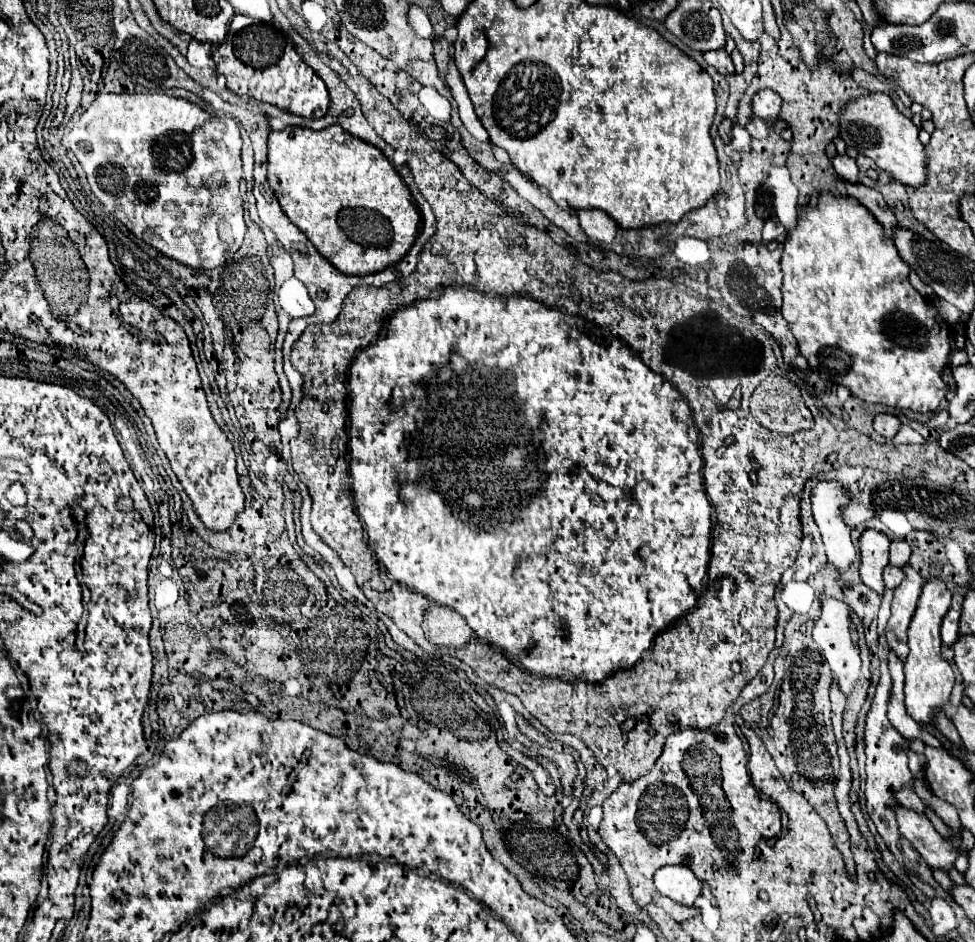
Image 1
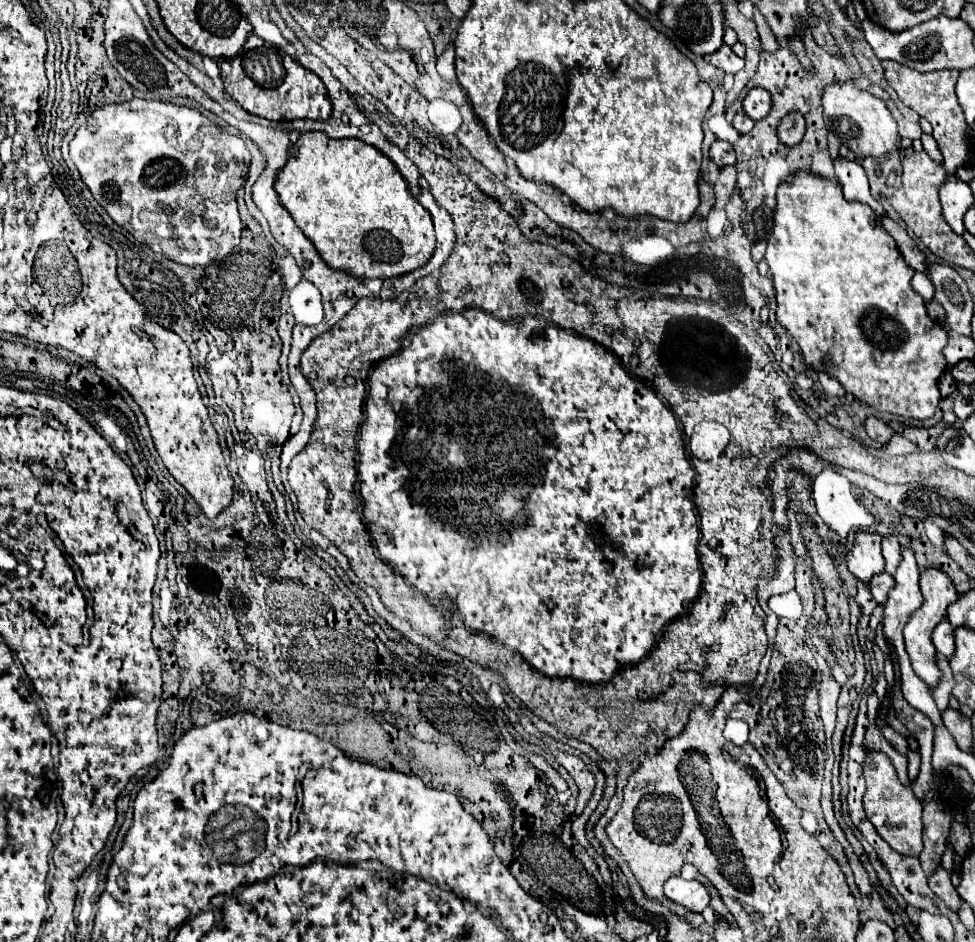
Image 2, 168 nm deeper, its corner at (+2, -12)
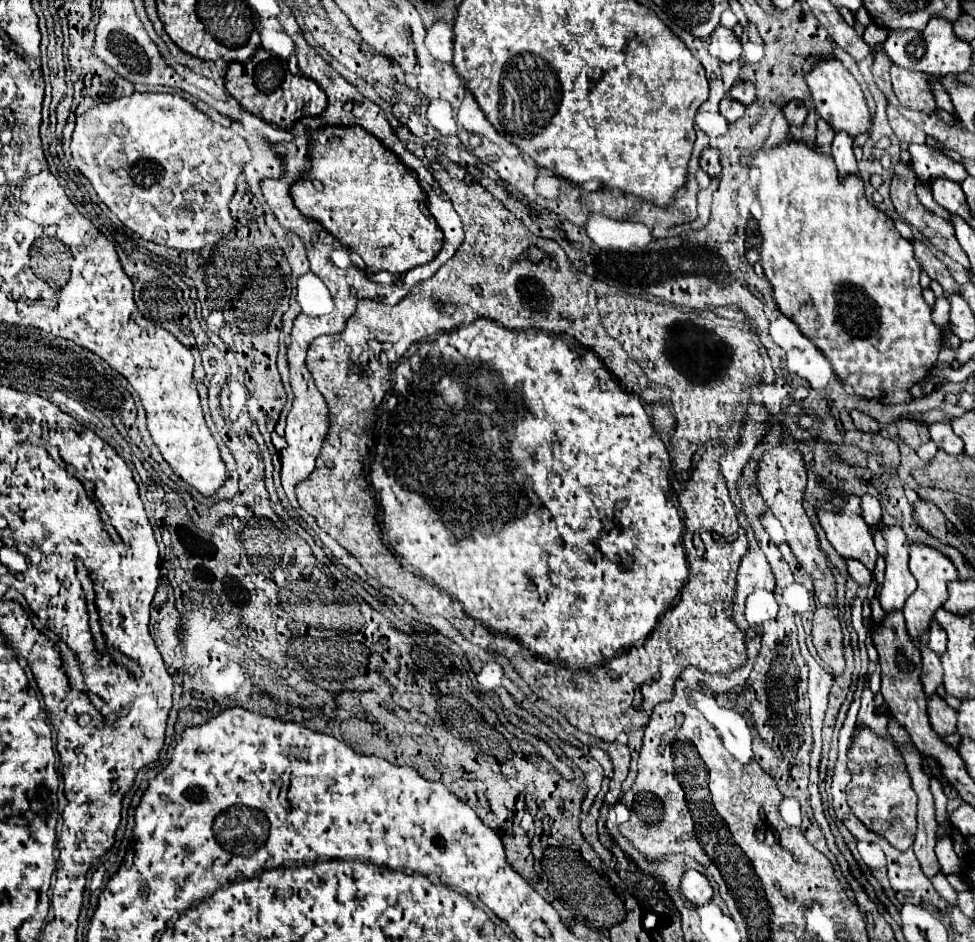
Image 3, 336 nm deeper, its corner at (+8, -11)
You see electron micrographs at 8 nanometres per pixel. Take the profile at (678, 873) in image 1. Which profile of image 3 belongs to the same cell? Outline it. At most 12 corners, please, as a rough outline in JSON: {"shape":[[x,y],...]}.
{"shape":[[698,870],[682,876],[684,898],[696,906],[710,902],[710,880]]}

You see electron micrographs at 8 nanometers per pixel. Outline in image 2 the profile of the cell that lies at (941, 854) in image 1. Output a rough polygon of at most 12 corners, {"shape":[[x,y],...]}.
{"shape":[[890,759],[864,767],[864,809],[898,853],[918,857],[922,805]]}

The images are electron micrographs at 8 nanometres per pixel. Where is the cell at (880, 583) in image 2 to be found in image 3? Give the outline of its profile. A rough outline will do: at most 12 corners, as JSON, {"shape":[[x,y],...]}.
{"shape":[[848,558],[848,574],[860,586],[870,584],[870,570],[856,558]]}

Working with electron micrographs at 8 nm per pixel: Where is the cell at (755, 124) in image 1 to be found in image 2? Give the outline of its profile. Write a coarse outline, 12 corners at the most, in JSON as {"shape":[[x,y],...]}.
{"shape":[[738,113],[734,117],[734,129],[742,135],[750,133],[754,121]]}

